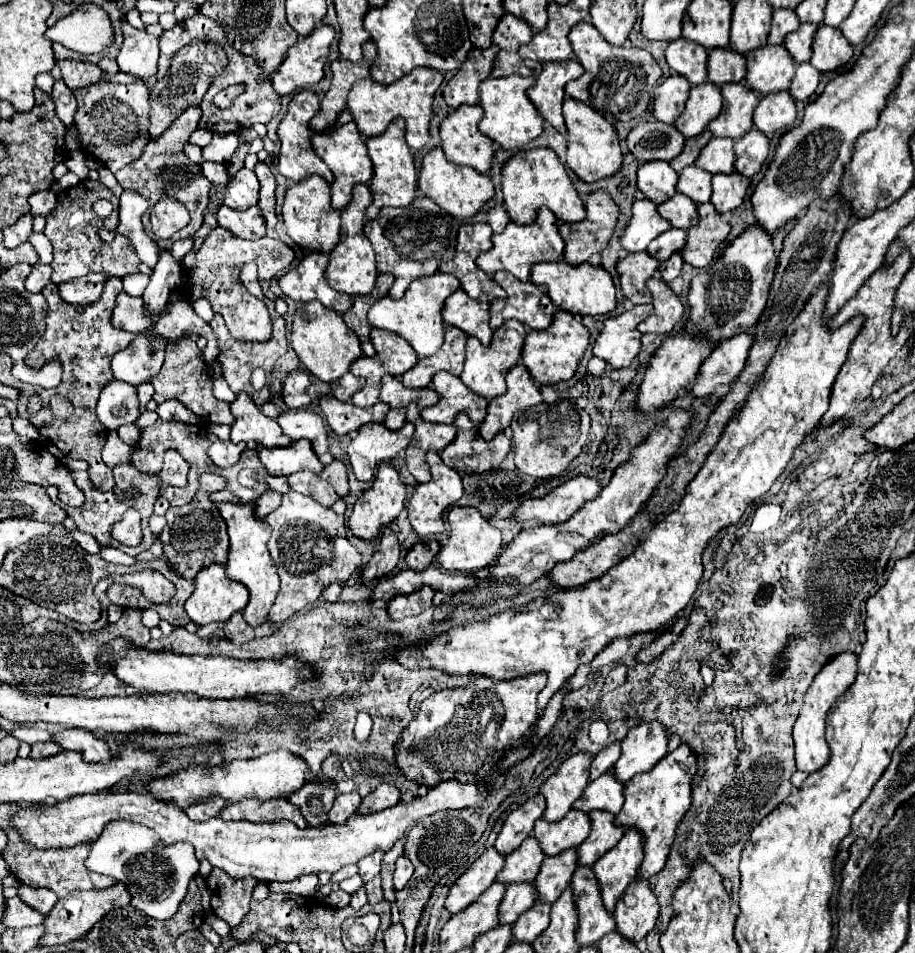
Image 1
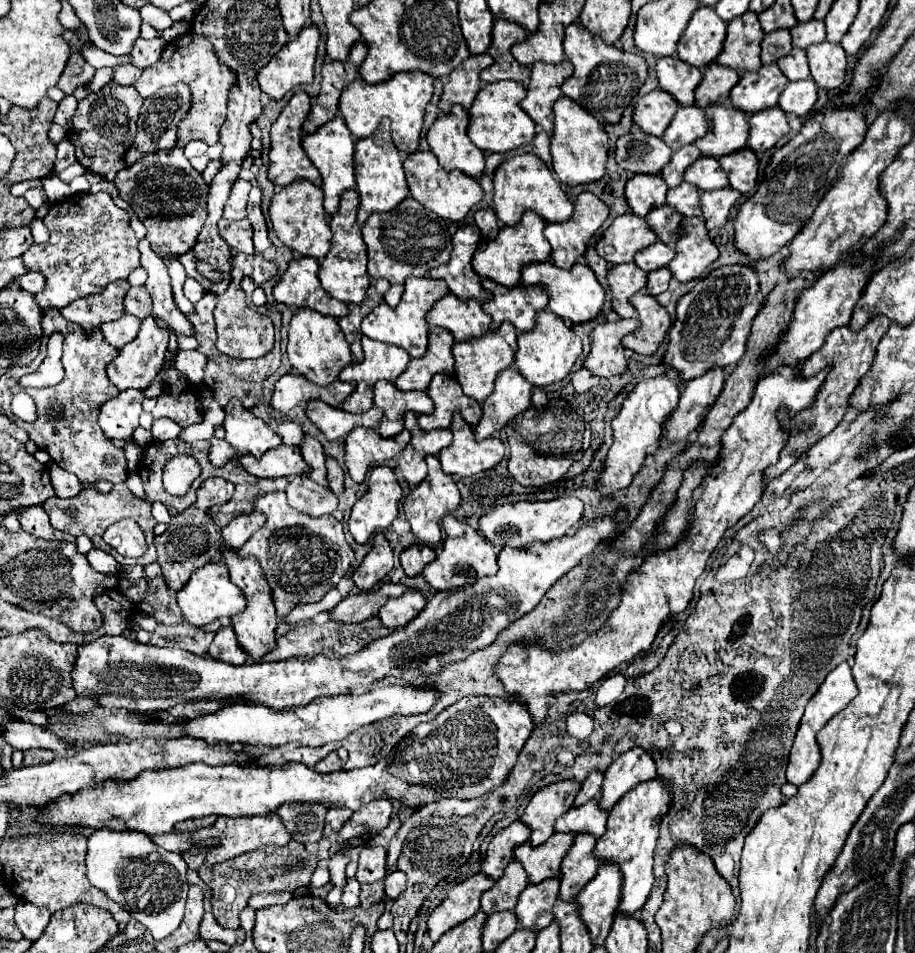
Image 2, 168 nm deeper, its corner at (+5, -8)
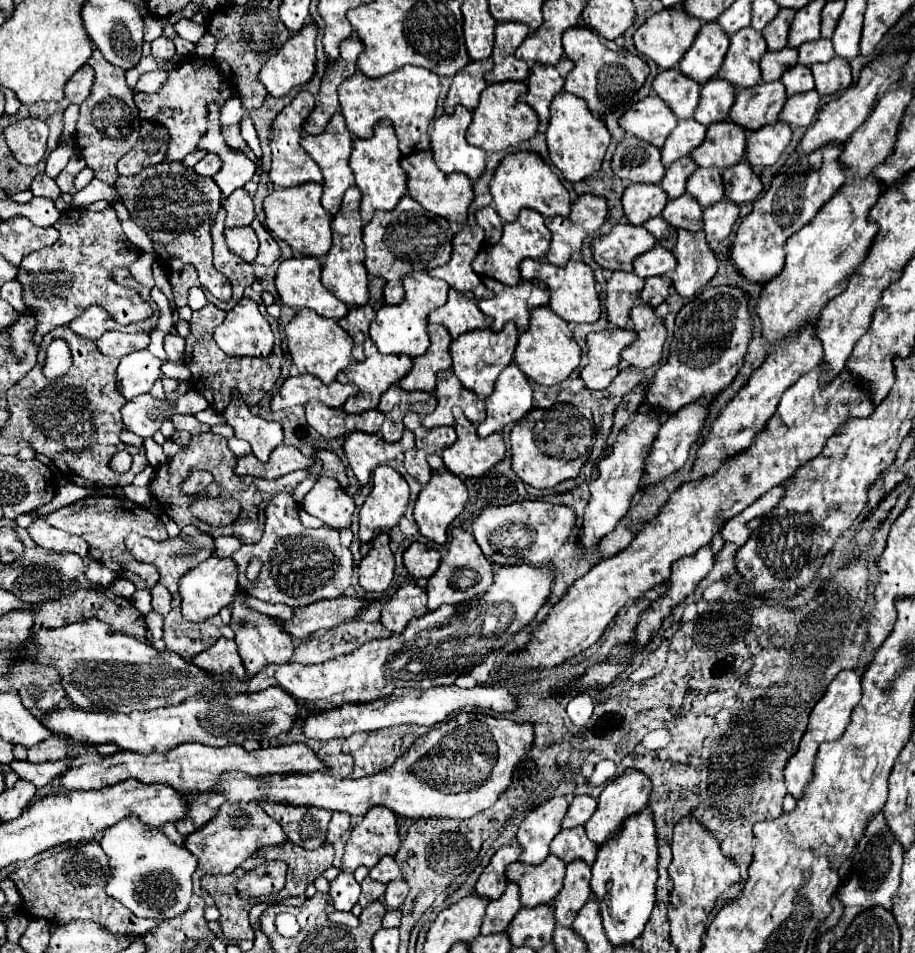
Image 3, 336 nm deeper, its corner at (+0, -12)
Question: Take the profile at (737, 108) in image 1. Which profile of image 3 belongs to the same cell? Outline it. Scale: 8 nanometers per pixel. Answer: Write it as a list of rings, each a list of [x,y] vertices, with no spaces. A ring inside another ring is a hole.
[[[734,122],[710,124],[706,140],[690,156],[704,168],[730,168],[746,156],[746,130]]]

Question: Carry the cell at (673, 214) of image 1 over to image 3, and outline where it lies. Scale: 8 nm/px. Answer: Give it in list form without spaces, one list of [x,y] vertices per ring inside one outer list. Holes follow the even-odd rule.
[[[656,216],[654,220],[648,220],[644,226],[650,234],[654,234],[654,238],[658,240],[660,246],[664,246],[666,250],[674,250],[674,246],[676,246],[676,228],[672,224],[668,224],[662,216]]]

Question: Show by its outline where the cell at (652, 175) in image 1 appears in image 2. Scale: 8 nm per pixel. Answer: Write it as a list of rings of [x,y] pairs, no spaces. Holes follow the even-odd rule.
[[[633,176],[625,184],[625,198],[633,214],[647,216],[653,208],[665,204],[667,186],[661,176]]]

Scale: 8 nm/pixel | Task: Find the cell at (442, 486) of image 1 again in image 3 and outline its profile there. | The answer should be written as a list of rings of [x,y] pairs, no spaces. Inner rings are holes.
[[[432,454],[432,456],[428,456],[428,462],[430,462],[430,468],[432,468],[432,480],[418,494],[418,500],[416,500],[416,506],[414,506],[414,520],[416,520],[418,530],[424,538],[428,538],[436,544],[444,544],[448,524],[464,510],[464,506],[468,502],[468,490],[458,476],[454,476],[452,472],[446,470],[440,456]]]

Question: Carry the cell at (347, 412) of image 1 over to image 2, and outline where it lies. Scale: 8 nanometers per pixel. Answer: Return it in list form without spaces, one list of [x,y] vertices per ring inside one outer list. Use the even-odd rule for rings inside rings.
[[[311,400],[305,408],[305,414],[325,434],[327,440],[343,438],[353,428],[361,426],[361,414],[349,414],[349,412],[333,408],[321,400]]]

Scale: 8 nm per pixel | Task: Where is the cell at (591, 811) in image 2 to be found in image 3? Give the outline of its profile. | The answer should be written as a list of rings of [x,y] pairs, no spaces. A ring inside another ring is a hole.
[[[578,826],[578,828],[562,830],[560,834],[556,834],[550,844],[550,852],[560,856],[564,862],[580,858],[592,864],[598,856],[598,846],[586,836],[584,826]]]

